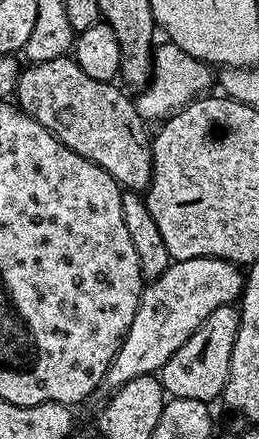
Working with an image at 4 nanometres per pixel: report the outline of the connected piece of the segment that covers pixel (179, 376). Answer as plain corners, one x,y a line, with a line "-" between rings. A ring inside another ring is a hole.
238,306
213,309
213,313
201,321
197,333
193,333
193,337
189,337
189,341
185,341
185,345
181,345
157,373
164,392
173,399
189,397
208,404
218,400
229,381
229,361
233,361
233,341
237,341
238,328

